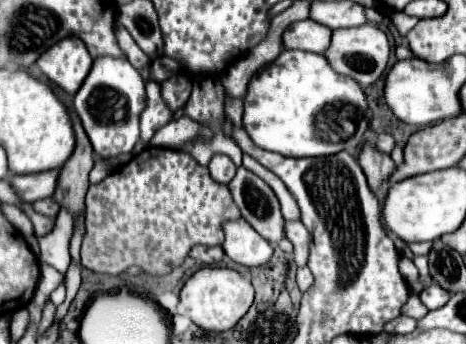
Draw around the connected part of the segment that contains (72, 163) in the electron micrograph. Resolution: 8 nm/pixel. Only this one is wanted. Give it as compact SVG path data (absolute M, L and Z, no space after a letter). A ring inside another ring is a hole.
M29 67L27 71L33 77L37 77L39 81L47 83L59 95L59 99L65 103L65 107L71 113L73 131L75 131L75 149L73 149L73 157L69 157L69 161L61 167L61 175L59 175L59 183L57 183L57 191L55 191L53 199L59 205L65 205L73 213L73 217L77 217L85 209L85 193L89 189L87 177L89 177L89 171L93 169L93 163L95 163L93 147L91 147L89 137L85 135L85 131L81 127L79 117L75 115L71 97L61 87L57 87L53 81L49 81L43 73L39 73L35 67Z

